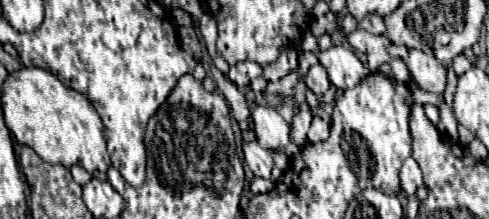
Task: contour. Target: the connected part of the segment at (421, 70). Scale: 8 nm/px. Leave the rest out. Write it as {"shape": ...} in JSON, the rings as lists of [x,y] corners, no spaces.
{"shape":[[[409,50],[409,56],[405,58],[405,64],[409,68],[409,74],[413,72],[413,80],[423,90],[443,94],[445,82],[447,82],[447,72],[435,56],[425,54],[423,50]]]}

